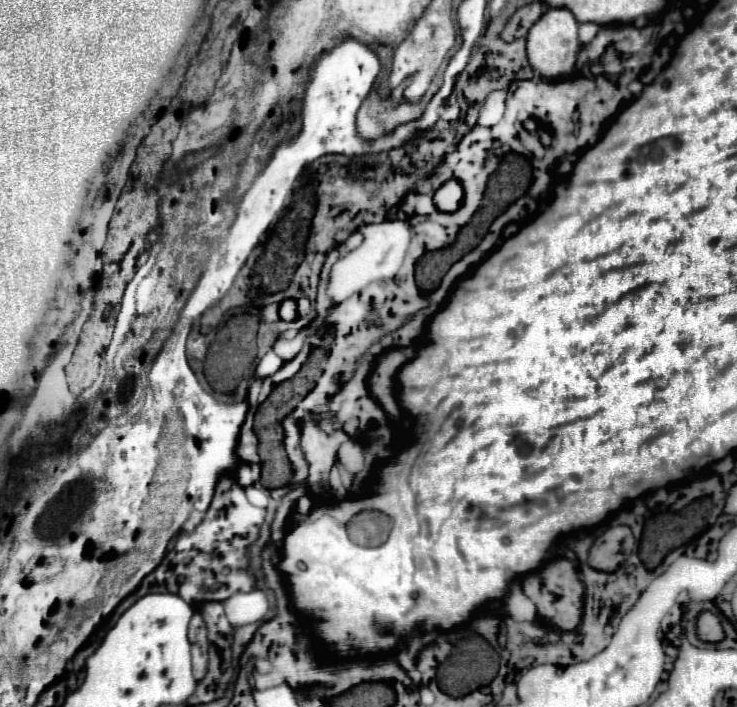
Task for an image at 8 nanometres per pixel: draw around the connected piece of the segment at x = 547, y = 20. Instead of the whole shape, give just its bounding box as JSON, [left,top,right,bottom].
[527,7,581,79]

